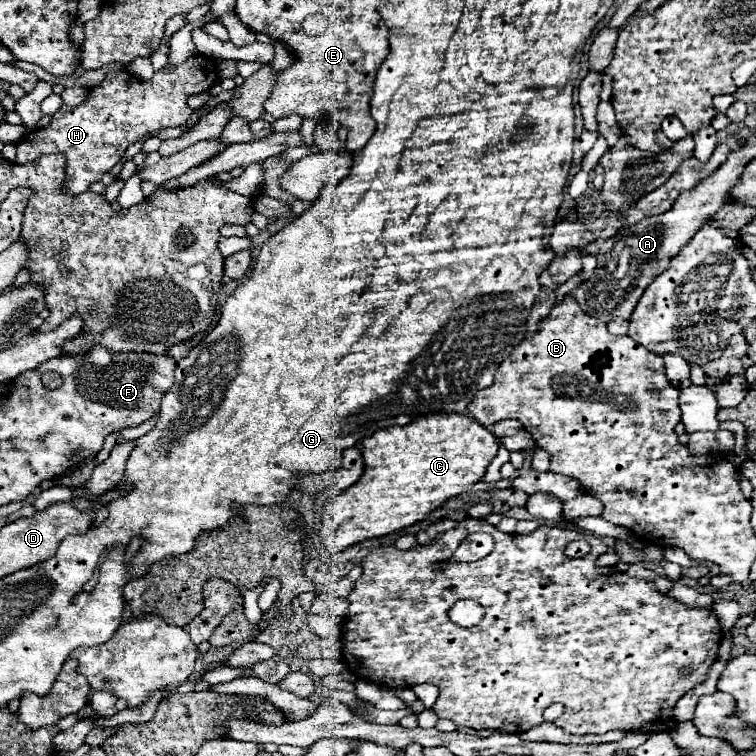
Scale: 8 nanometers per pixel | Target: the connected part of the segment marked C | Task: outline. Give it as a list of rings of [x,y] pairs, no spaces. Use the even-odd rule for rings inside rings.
[[[425,414],[425,418],[415,418],[413,422],[409,422],[409,426],[389,426],[389,430],[377,430],[369,438],[361,440],[361,454],[365,458],[365,470],[361,478],[353,486],[331,498],[324,508],[322,545],[329,550],[329,554],[337,554],[365,538],[385,536],[423,520],[449,496],[469,492],[471,484],[483,478],[489,462],[497,454],[497,448],[497,436],[475,418],[463,414]]]

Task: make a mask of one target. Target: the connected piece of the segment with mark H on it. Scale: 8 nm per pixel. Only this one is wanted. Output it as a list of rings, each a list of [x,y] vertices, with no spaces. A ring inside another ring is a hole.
[[[195,54],[191,56],[189,60],[185,60],[183,64],[179,64],[177,68],[173,70],[159,70],[155,72],[155,76],[147,82],[143,80],[137,80],[135,76],[131,74],[123,74],[123,72],[111,72],[107,74],[107,78],[89,90],[87,98],[75,106],[75,108],[59,108],[55,114],[53,114],[53,120],[49,126],[45,128],[37,128],[37,130],[31,130],[27,132],[19,142],[17,142],[17,158],[15,162],[17,164],[27,164],[27,162],[33,162],[45,154],[63,154],[65,156],[65,182],[63,182],[63,192],[67,194],[81,194],[89,188],[89,184],[93,182],[99,182],[101,176],[105,172],[109,172],[119,160],[121,156],[125,154],[127,146],[133,144],[135,140],[139,140],[141,136],[147,136],[147,134],[157,134],[161,128],[167,128],[167,126],[181,126],[189,120],[191,116],[191,108],[187,106],[187,98],[191,94],[199,94],[199,92],[205,92],[207,88],[211,88],[217,80],[217,70],[215,70],[215,64],[213,60],[201,56],[201,54]]]

